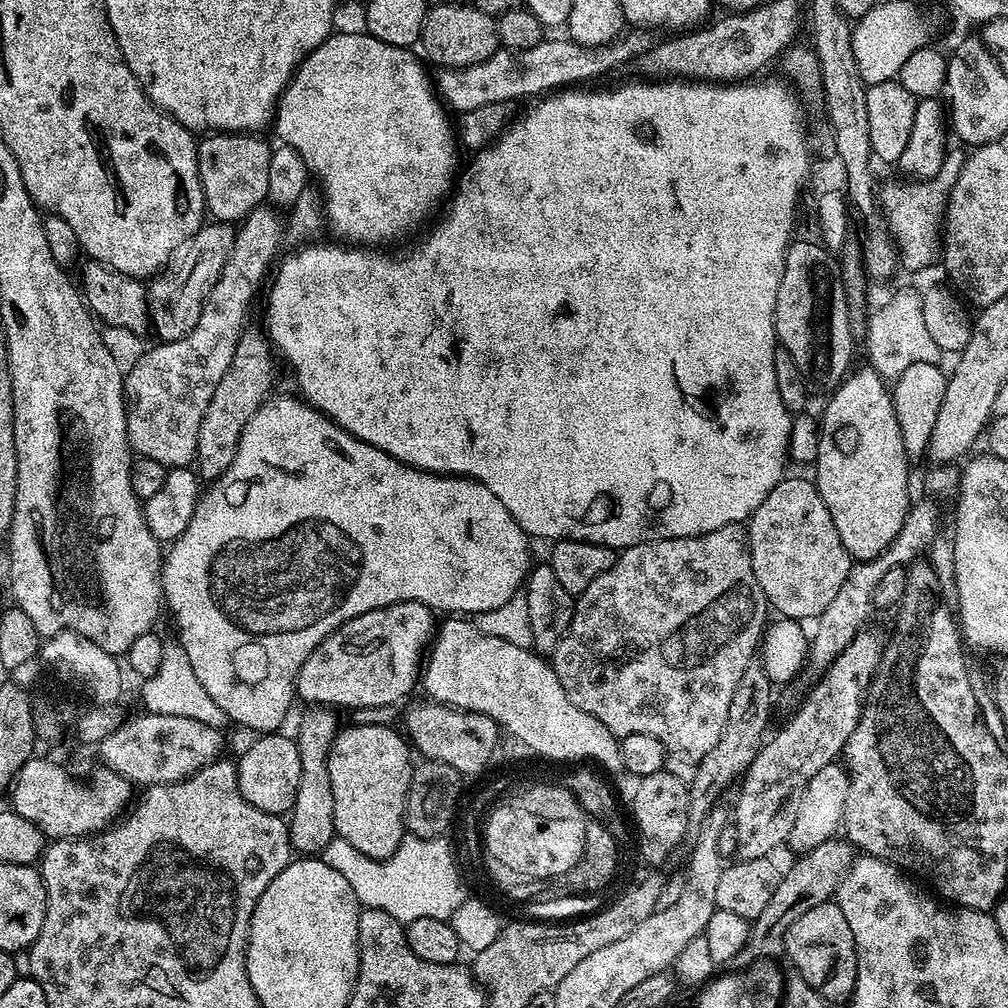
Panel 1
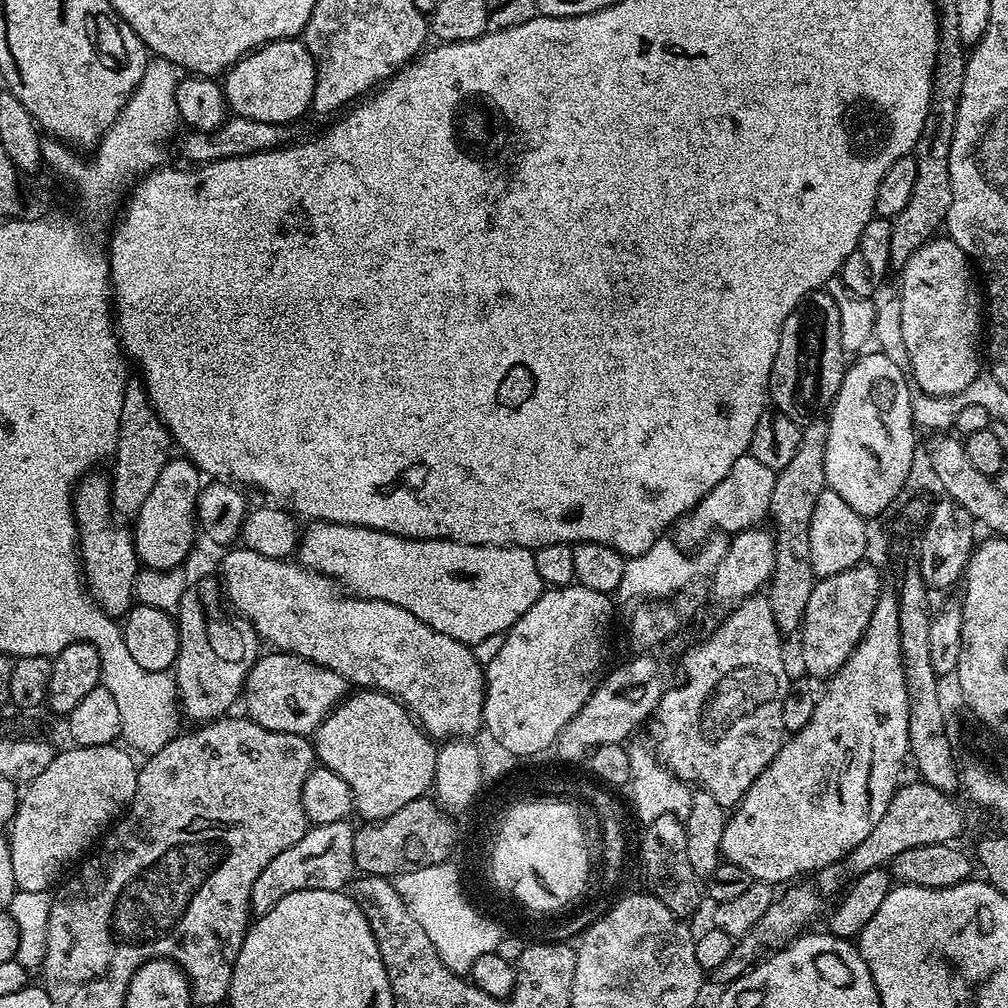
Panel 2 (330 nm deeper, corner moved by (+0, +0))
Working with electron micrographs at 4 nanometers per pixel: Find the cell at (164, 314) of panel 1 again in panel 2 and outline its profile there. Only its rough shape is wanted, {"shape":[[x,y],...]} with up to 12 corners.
{"shape":[[139,383],[126,388],[110,475],[112,507],[139,511],[170,437]]}

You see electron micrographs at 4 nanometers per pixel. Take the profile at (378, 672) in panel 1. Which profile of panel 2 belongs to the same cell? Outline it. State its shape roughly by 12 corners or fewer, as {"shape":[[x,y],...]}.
{"shape":[[290,652],[244,679],[247,719],[308,736],[345,699],[337,672]]}

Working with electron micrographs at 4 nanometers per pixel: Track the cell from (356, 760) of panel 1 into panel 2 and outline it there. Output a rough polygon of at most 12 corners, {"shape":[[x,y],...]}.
{"shape":[[356,692],[314,733],[368,822],[433,787],[437,745],[392,696]]}

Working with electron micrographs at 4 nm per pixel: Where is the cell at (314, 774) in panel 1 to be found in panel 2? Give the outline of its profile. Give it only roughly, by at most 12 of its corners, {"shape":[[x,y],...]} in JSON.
{"shape":[[312,824],[252,887],[251,911],[286,894],[347,889],[356,828]]}

